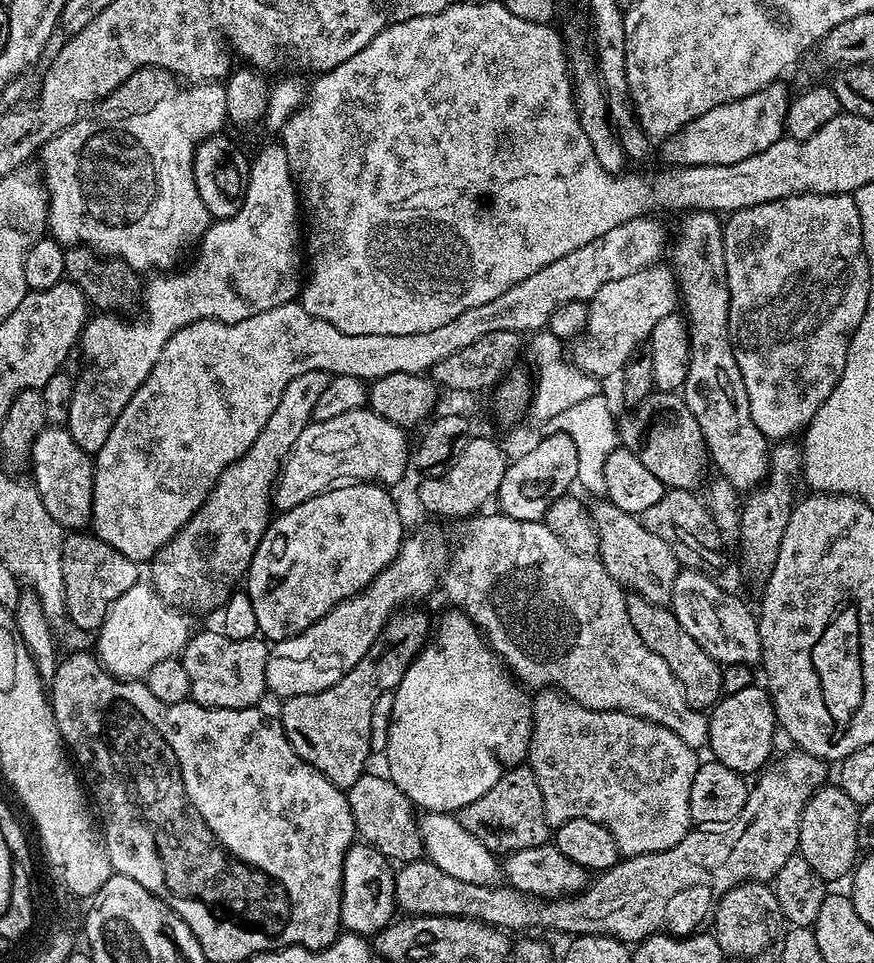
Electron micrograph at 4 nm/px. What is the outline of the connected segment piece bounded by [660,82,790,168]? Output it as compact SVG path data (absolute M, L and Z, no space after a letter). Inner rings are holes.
M784 82L767 84L754 94L746 94L746 98L738 98L734 102L726 102L722 106L714 106L714 110L706 110L702 118L694 118L686 126L673 133L663 141L660 156L668 166L730 166L734 162L742 162L742 158L754 158L754 154L762 154L766 146L774 146L785 135L784 119L788 113L790 91Z

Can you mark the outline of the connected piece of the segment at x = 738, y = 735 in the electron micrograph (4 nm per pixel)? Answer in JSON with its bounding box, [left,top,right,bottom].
[708,686,778,774]

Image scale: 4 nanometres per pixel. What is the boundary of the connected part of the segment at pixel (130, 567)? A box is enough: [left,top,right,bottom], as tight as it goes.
[62,531,141,633]

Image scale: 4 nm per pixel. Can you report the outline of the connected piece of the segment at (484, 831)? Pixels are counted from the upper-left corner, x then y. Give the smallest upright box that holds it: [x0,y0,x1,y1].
[458,768,550,854]

